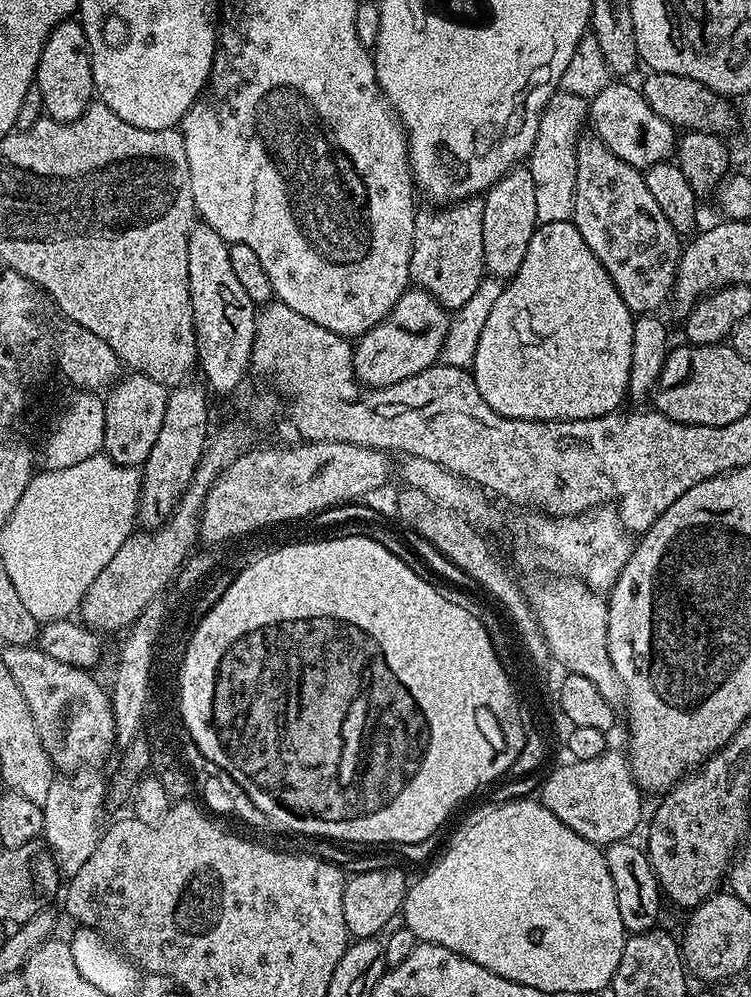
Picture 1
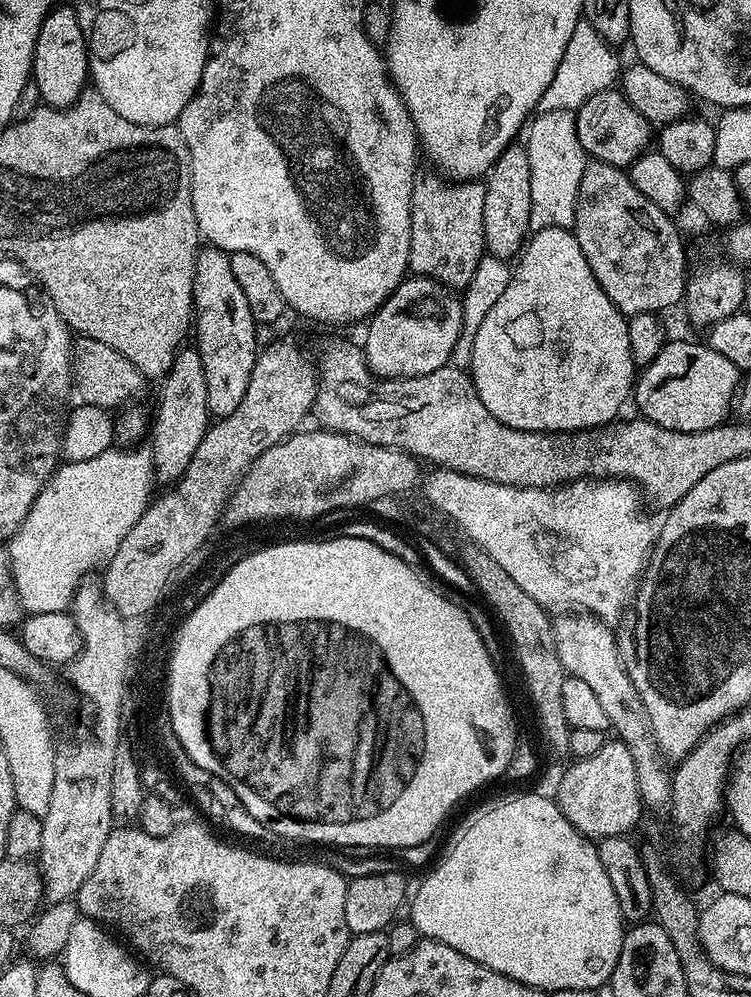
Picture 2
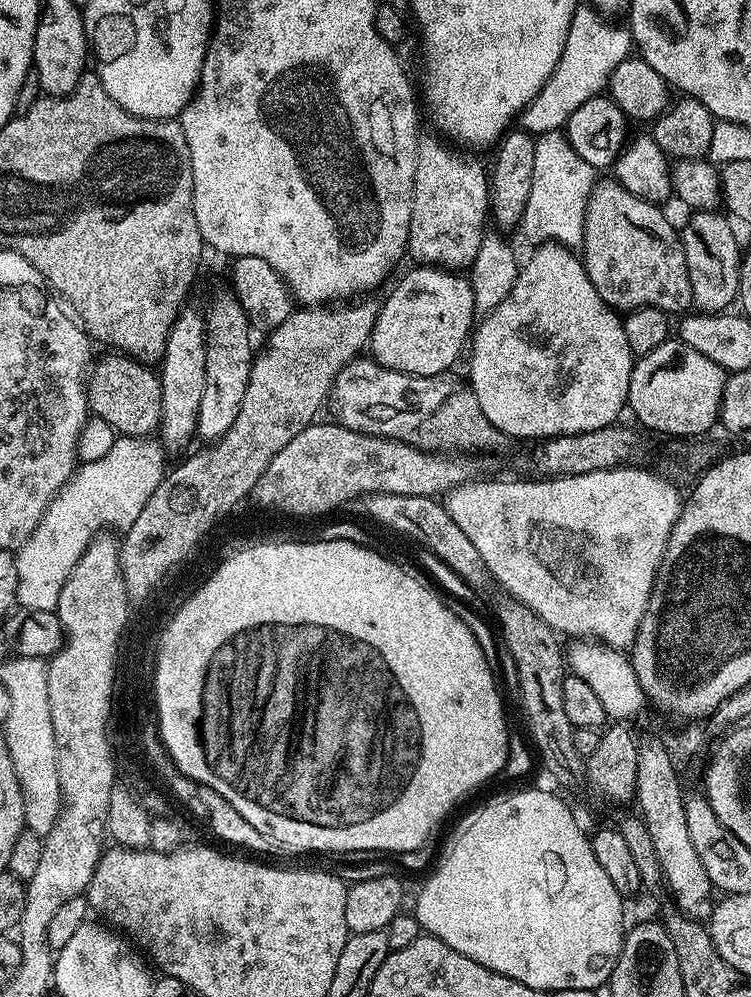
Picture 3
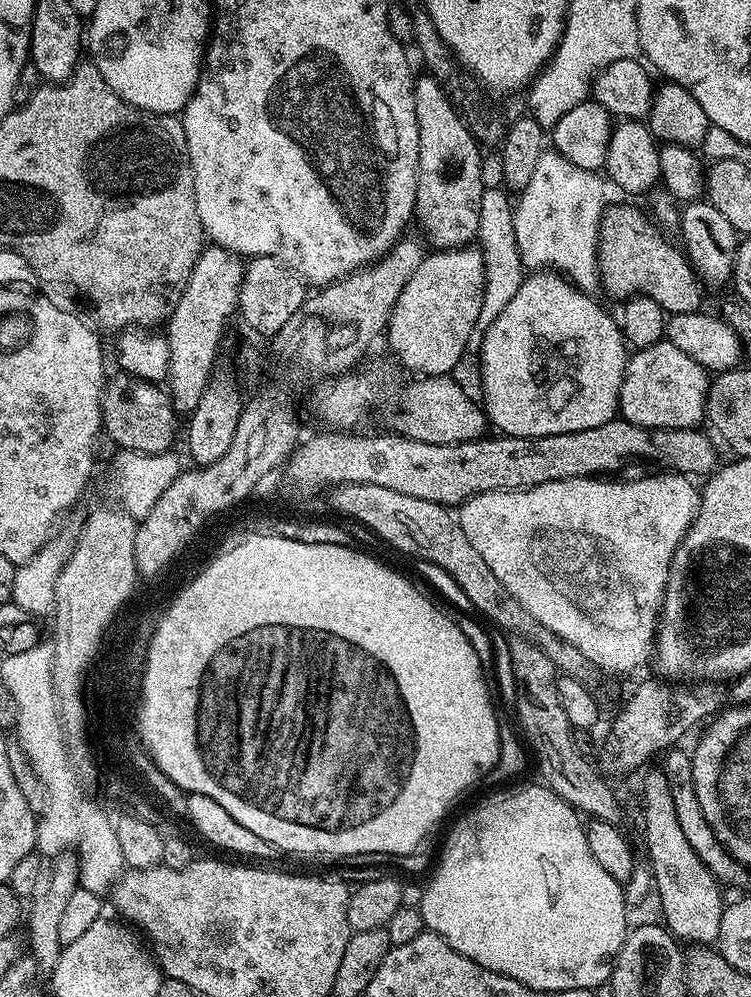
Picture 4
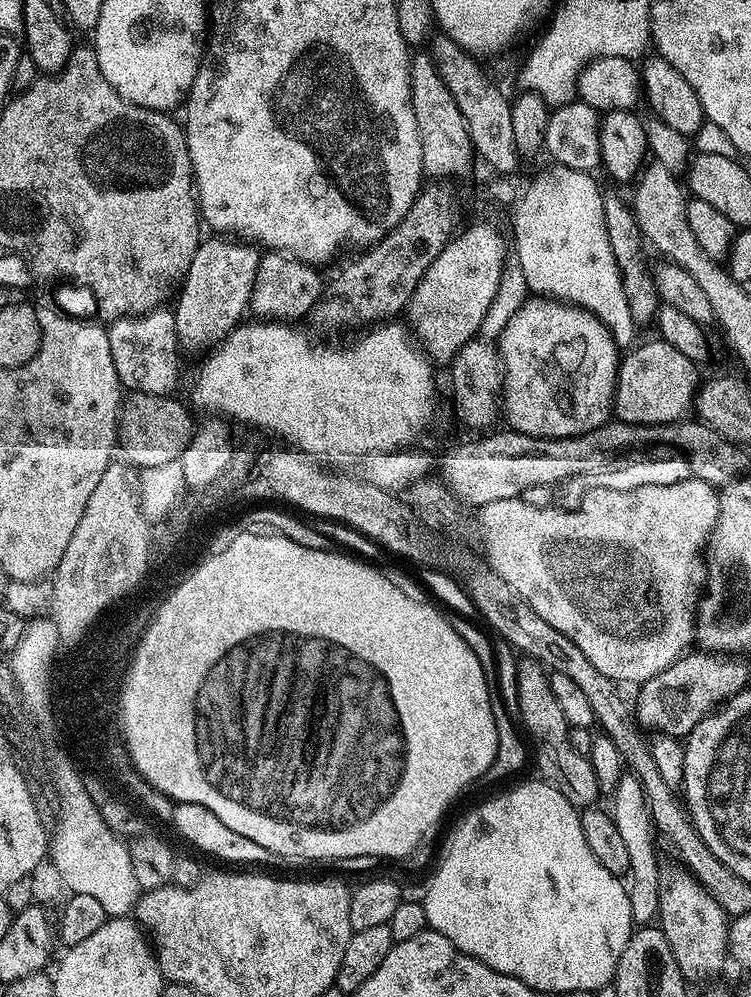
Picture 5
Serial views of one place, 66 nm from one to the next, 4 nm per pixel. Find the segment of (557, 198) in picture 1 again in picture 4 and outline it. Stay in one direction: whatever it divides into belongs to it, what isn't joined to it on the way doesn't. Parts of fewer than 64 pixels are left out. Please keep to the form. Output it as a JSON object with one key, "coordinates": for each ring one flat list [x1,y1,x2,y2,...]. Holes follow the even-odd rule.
{"coordinates":[[545,150,542,158,538,158,538,166,534,170,530,182,526,182,526,186,519,189,517,198,514,200,514,233,517,235,518,250,521,254,521,261,528,270,551,270,559,272,560,275,568,277,577,288,589,294,595,293,600,288,600,267,598,266,598,258,596,257,596,247,600,241,600,219,604,217,606,207,606,199,604,200,604,184,605,181,600,181,601,173,599,171,591,172,590,170,582,170,582,166,574,166,574,162,570,162,570,158,566,158,560,152,555,150]]}

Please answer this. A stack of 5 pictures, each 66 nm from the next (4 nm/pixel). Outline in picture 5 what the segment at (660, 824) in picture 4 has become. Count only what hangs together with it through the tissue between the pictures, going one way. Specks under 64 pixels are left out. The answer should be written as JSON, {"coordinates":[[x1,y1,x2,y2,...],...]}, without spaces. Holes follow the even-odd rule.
{"coordinates":[[661,867,660,870,660,915,658,927,660,932,670,942,670,950,674,954,674,962,678,962,678,970,683,974,685,981,708,980,716,976,724,968,724,959,729,959,728,950,728,913,714,902,712,895,701,886,683,867]]}

